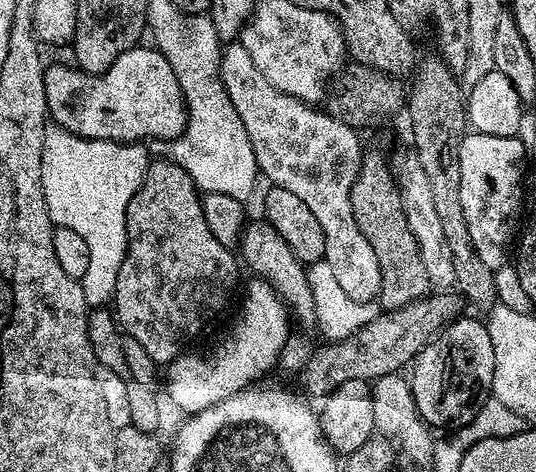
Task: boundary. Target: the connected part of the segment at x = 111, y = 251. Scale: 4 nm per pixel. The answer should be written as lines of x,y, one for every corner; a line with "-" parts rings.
57,125
46,132
42,184
48,211
58,227
76,229
88,241
88,273
80,280
86,302
102,309
114,298
118,274
126,259
126,214
132,197
142,187
152,155
141,142
82,139

